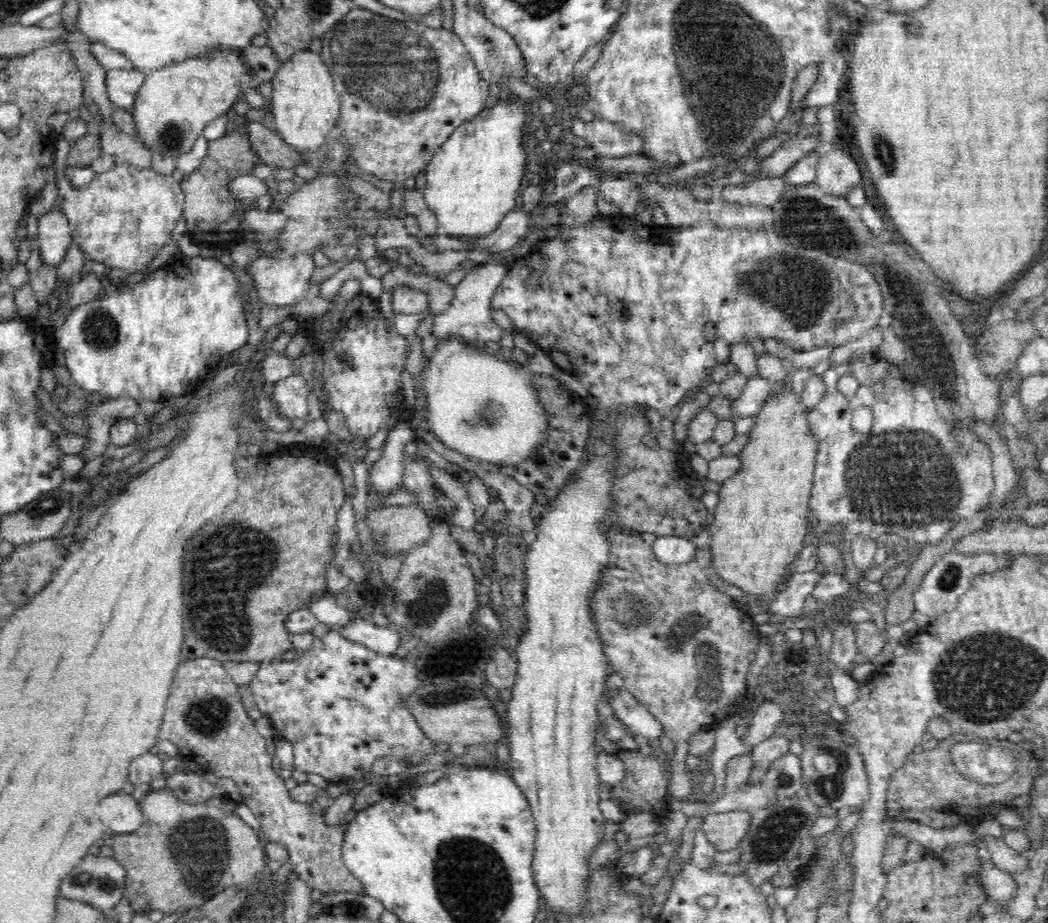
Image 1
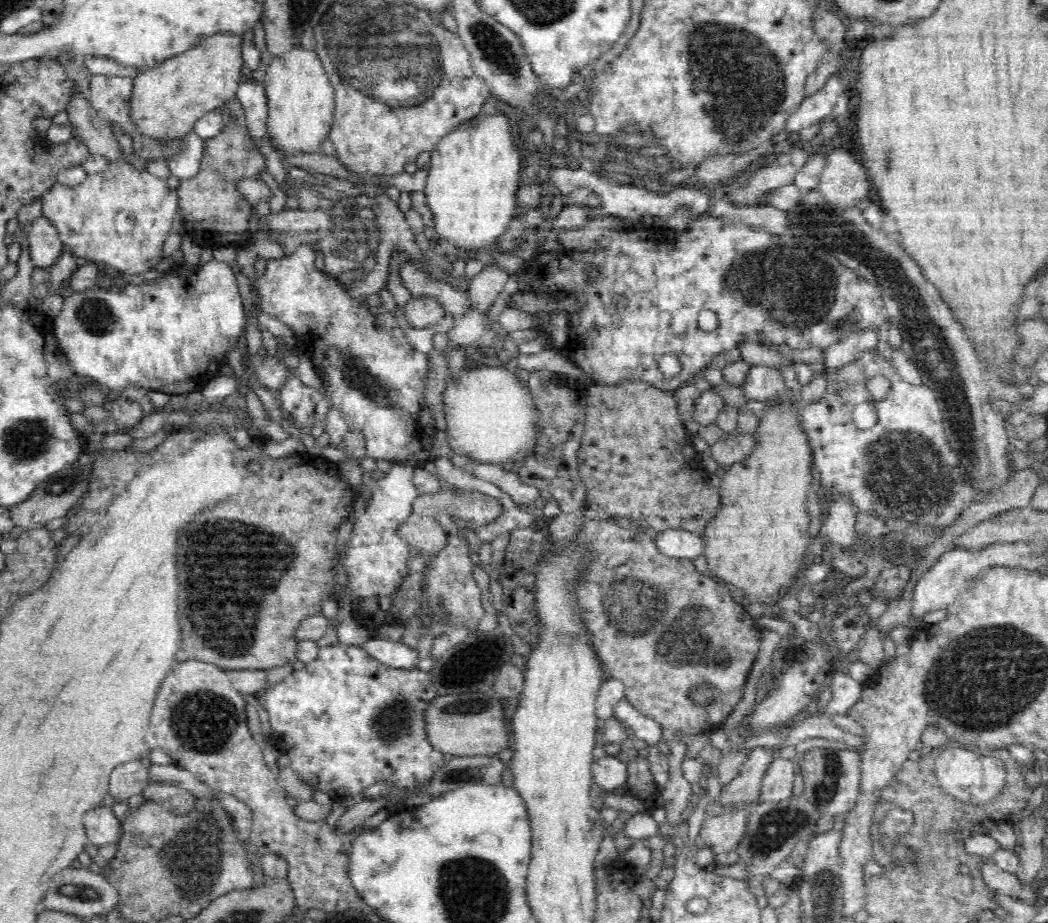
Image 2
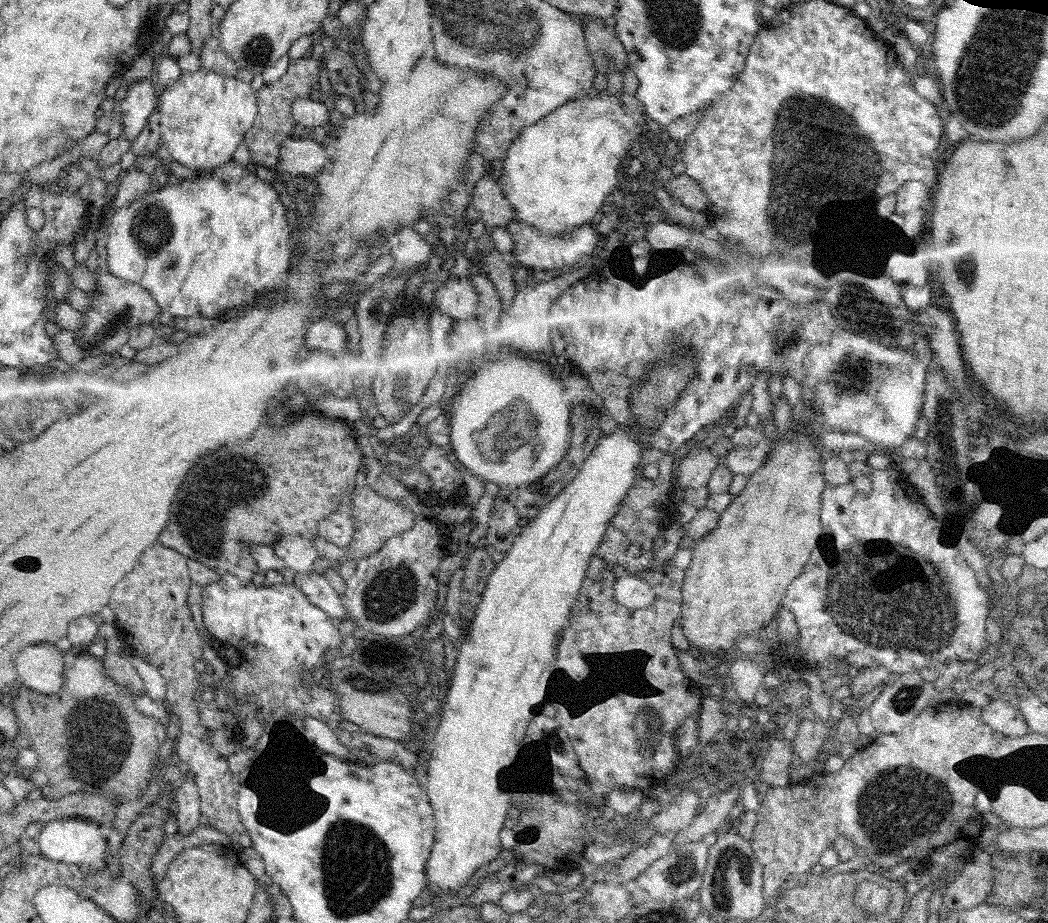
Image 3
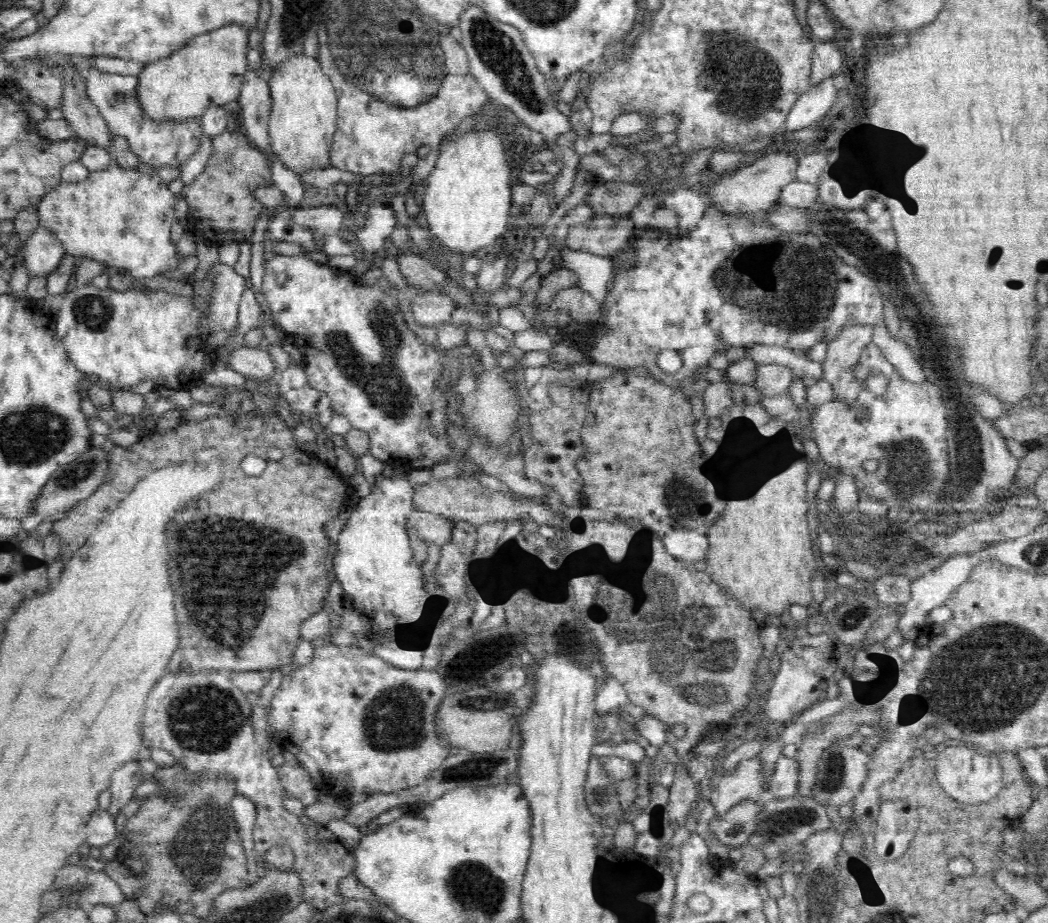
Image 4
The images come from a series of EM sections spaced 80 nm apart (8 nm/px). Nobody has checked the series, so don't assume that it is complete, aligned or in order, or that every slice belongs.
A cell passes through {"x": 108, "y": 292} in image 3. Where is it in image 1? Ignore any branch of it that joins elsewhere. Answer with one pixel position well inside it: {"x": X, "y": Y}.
{"x": 101, "y": 418}

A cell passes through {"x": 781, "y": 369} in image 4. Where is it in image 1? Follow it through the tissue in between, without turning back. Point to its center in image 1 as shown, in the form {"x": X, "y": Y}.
{"x": 752, "y": 401}

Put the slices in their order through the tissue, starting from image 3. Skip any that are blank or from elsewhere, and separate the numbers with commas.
3, 1, 2, 4

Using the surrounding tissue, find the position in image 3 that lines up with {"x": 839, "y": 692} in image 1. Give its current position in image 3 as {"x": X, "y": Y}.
{"x": 767, "y": 791}

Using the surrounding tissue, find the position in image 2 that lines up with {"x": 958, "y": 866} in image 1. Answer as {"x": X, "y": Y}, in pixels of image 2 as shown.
{"x": 943, "y": 884}

